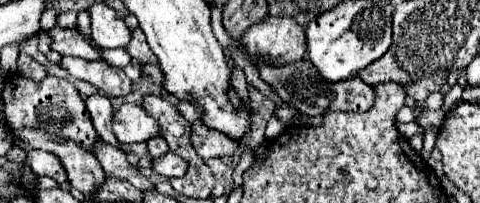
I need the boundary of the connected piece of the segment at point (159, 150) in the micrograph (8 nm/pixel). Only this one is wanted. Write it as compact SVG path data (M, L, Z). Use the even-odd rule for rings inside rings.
M162 136L150 138L146 144L148 144L148 148L150 148L150 154L152 154L154 158L160 158L160 156L164 156L164 154L168 152L168 144L166 144L166 140L164 140Z

